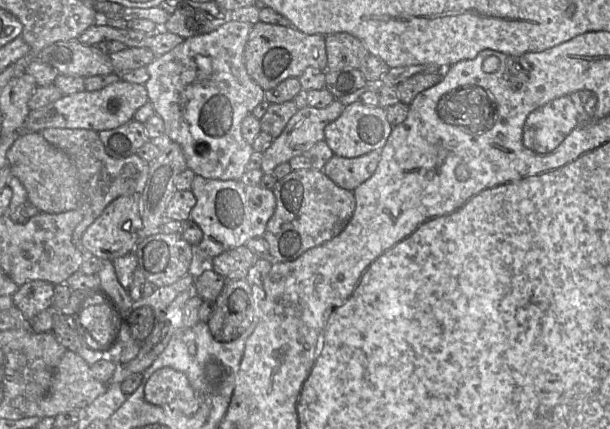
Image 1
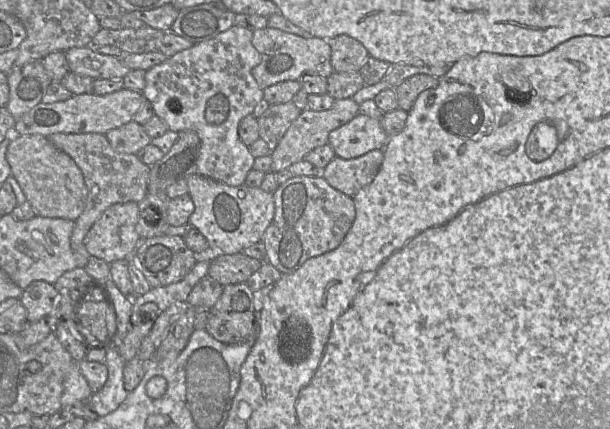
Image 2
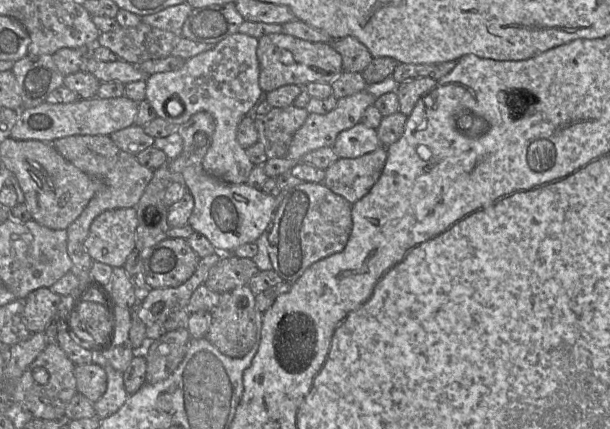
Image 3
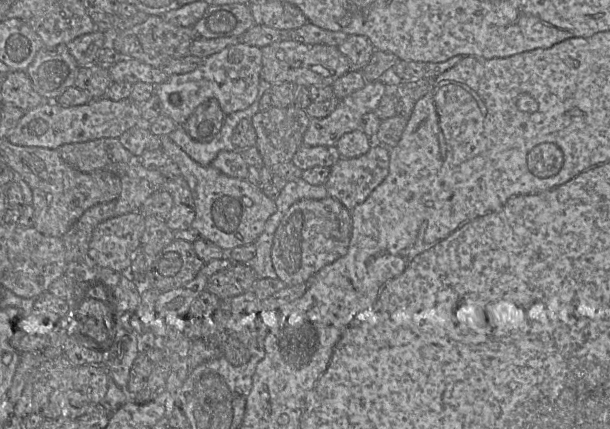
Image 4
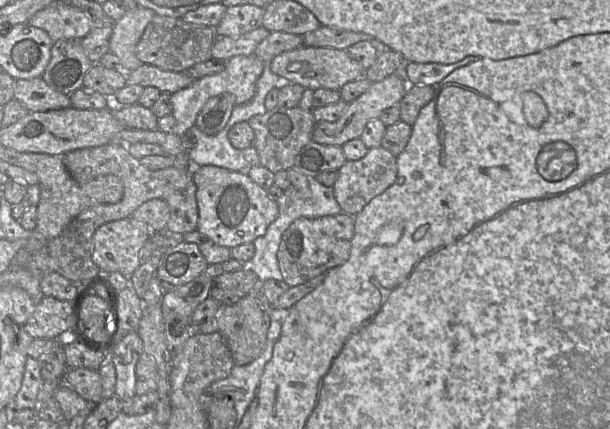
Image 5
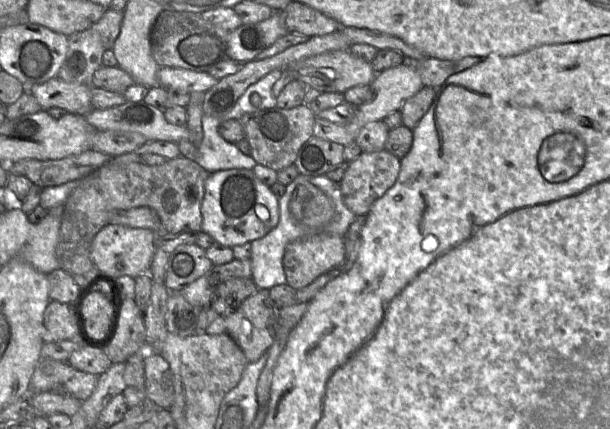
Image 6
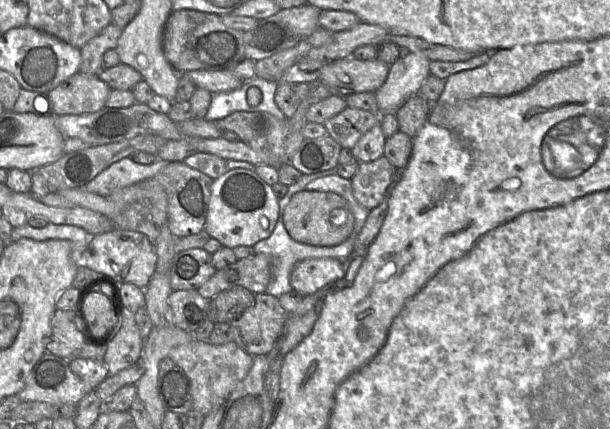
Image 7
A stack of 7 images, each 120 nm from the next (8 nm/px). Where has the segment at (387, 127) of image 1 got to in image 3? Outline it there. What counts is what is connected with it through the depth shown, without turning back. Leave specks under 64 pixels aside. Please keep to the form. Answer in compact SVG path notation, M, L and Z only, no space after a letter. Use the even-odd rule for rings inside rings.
M359 122L338 134L333 145L339 158L357 158L373 152L381 145L377 130Z

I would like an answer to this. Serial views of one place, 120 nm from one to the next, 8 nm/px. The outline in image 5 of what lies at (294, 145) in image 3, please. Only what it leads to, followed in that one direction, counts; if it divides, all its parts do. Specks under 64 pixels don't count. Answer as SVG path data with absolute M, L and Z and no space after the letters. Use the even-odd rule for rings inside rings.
M397 74L372 83L367 91L349 103L344 114L338 120L316 122L312 133L312 141L323 145L341 147L352 139L360 138L369 121L379 118L385 109L399 104L407 87L407 82Z

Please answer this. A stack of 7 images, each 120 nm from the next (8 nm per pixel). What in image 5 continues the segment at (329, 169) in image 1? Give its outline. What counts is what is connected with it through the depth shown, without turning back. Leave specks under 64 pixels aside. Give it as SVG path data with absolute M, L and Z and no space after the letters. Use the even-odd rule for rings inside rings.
M382 146L373 147L359 160L346 160L338 171L338 178L332 186L334 196L342 212L355 216L374 197L383 193L396 181L397 156Z

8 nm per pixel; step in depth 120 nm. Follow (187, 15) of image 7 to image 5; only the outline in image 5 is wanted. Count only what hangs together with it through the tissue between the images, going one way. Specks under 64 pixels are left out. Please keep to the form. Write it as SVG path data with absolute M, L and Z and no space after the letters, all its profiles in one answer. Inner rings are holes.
M155 15L137 43L135 53L144 64L173 72L187 72L195 64L212 59L211 50L218 38L215 27L188 23L182 18Z

